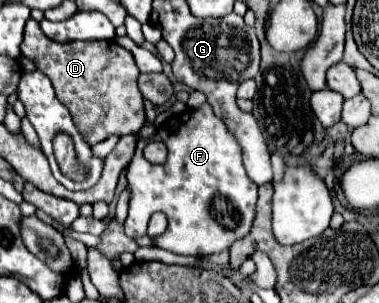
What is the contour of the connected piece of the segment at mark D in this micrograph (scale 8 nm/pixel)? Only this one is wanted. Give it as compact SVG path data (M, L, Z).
M29 18L21 54L33 60L37 64L37 70L41 70L53 82L59 102L71 112L75 124L79 124L79 130L91 144L103 142L113 134L123 136L141 130L145 122L145 110L143 96L137 88L139 68L133 56L127 50L119 48L119 44L113 40L59 44L43 34L39 22Z

